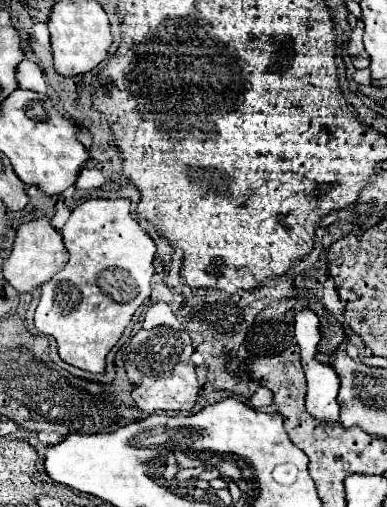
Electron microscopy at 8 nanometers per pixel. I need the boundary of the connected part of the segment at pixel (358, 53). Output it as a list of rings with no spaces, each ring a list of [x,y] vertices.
[[[355,19],[355,27],[353,27],[353,31],[351,31],[351,41],[349,41],[347,53],[349,53],[349,57],[351,57],[351,61],[353,61],[353,65],[355,65],[357,69],[369,67],[369,57],[367,57],[367,53],[365,53],[365,49],[363,49],[361,37],[363,37],[363,23]]]

